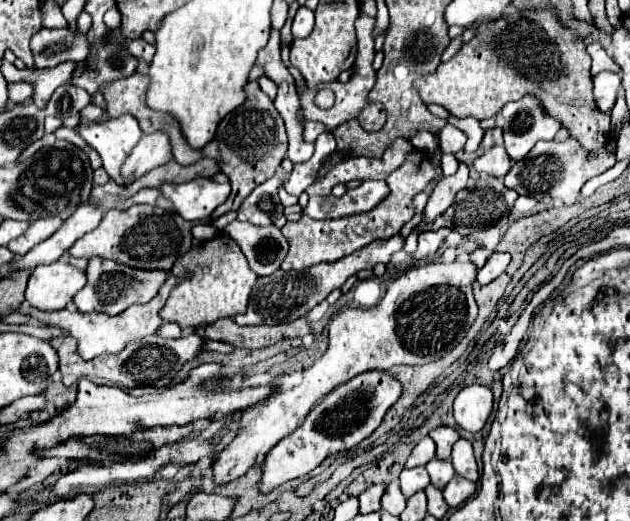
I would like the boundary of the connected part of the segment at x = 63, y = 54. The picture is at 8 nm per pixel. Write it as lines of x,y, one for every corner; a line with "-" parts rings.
41,28
31,38
31,50
35,56
35,68
51,68
61,62
85,62
91,54
87,34
79,28

